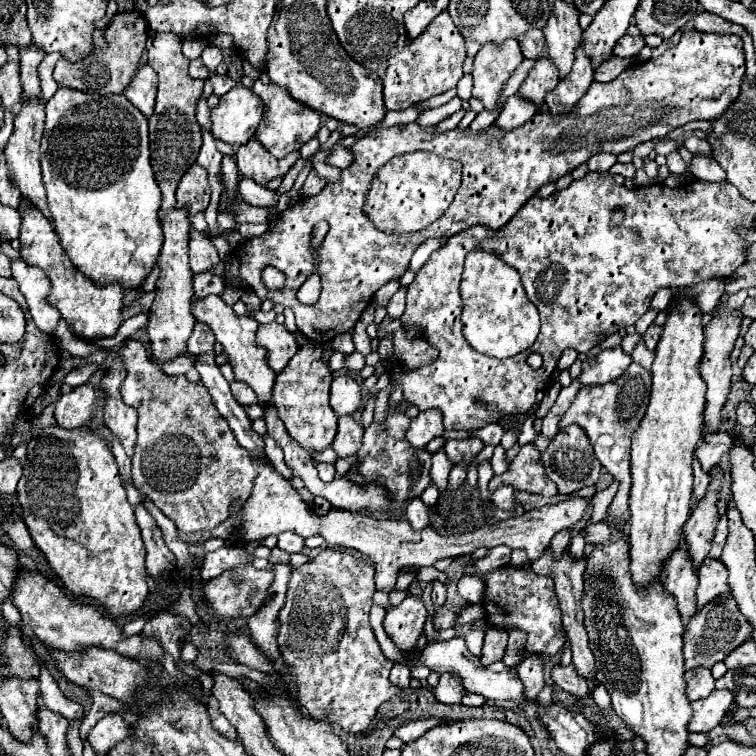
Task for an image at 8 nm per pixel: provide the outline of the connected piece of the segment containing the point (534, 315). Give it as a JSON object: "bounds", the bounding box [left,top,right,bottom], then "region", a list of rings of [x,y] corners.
{"bounds":[460,251,540,357],"region":[[[474,251],[464,263],[464,281],[460,287],[464,299],[462,331],[466,341],[480,353],[490,357],[512,357],[526,351],[538,337],[540,319],[538,309],[526,297],[520,275],[492,253]]]}

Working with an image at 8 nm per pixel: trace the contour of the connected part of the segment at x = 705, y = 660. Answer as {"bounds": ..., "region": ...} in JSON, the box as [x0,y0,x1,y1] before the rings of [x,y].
{"bounds":[684,595,752,669],"region":[[[724,595],[724,599],[718,599],[716,603],[708,603],[708,607],[700,609],[688,623],[684,631],[684,659],[686,669],[694,667],[712,667],[716,661],[722,661],[728,651],[732,651],[736,645],[744,643],[744,639],[750,639],[752,625],[740,615],[740,609],[732,595]]]}

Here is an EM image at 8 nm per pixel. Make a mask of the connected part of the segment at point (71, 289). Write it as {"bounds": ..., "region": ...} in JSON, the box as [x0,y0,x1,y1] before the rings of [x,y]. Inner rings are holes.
{"bounds":[18,201,124,339],"region":[[[22,201],[18,211],[22,213],[22,229],[20,229],[20,253],[28,265],[40,267],[52,281],[50,305],[60,311],[66,319],[72,333],[88,333],[86,339],[100,339],[104,333],[116,333],[122,325],[122,309],[124,309],[124,291],[112,285],[100,291],[94,287],[90,279],[84,279],[76,267],[72,267],[66,251],[62,249],[58,235],[54,233],[48,219],[30,207],[28,201]]]}

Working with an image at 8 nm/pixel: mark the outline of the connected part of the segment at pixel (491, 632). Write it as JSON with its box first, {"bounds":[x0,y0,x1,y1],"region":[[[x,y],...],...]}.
{"bounds":[480,627,508,665],"region":[[[490,627],[486,631],[486,637],[484,637],[484,647],[482,647],[480,662],[483,665],[490,665],[494,662],[501,661],[506,651],[506,639],[508,639],[508,633],[506,631],[500,631],[500,629]]]}

